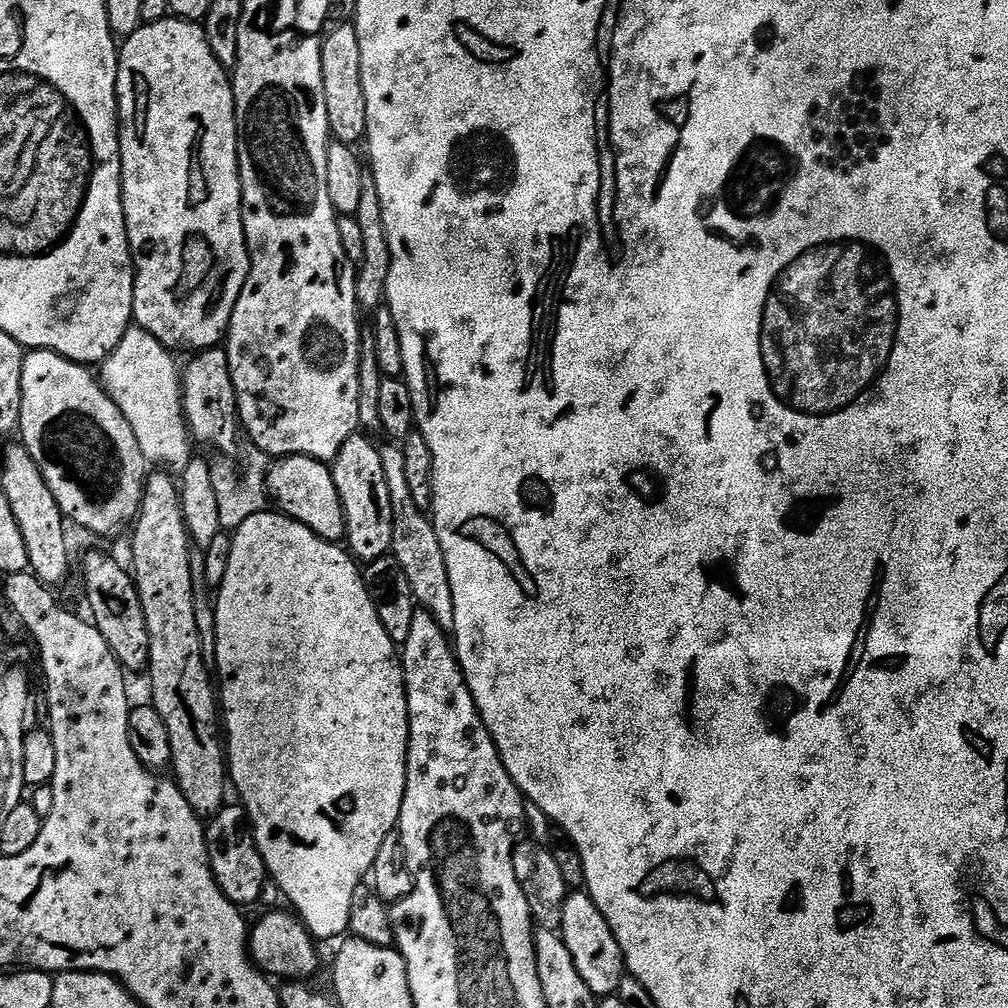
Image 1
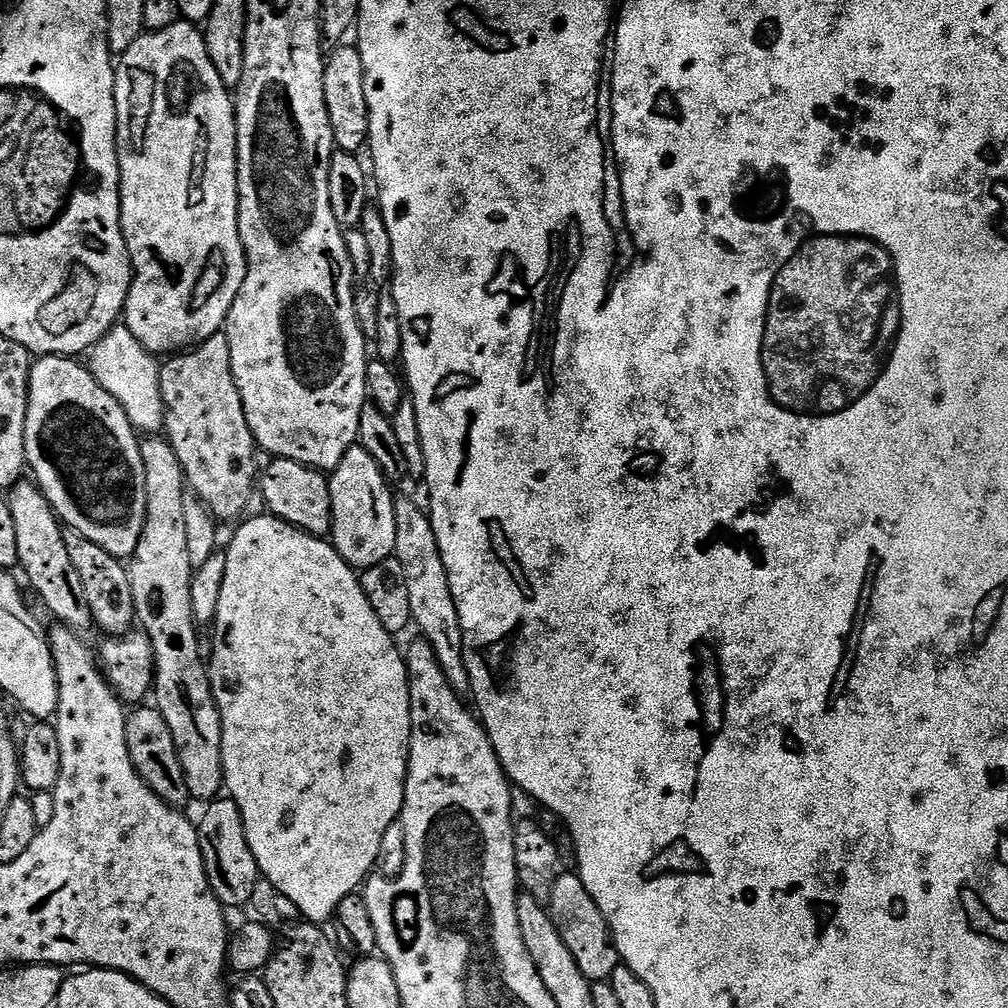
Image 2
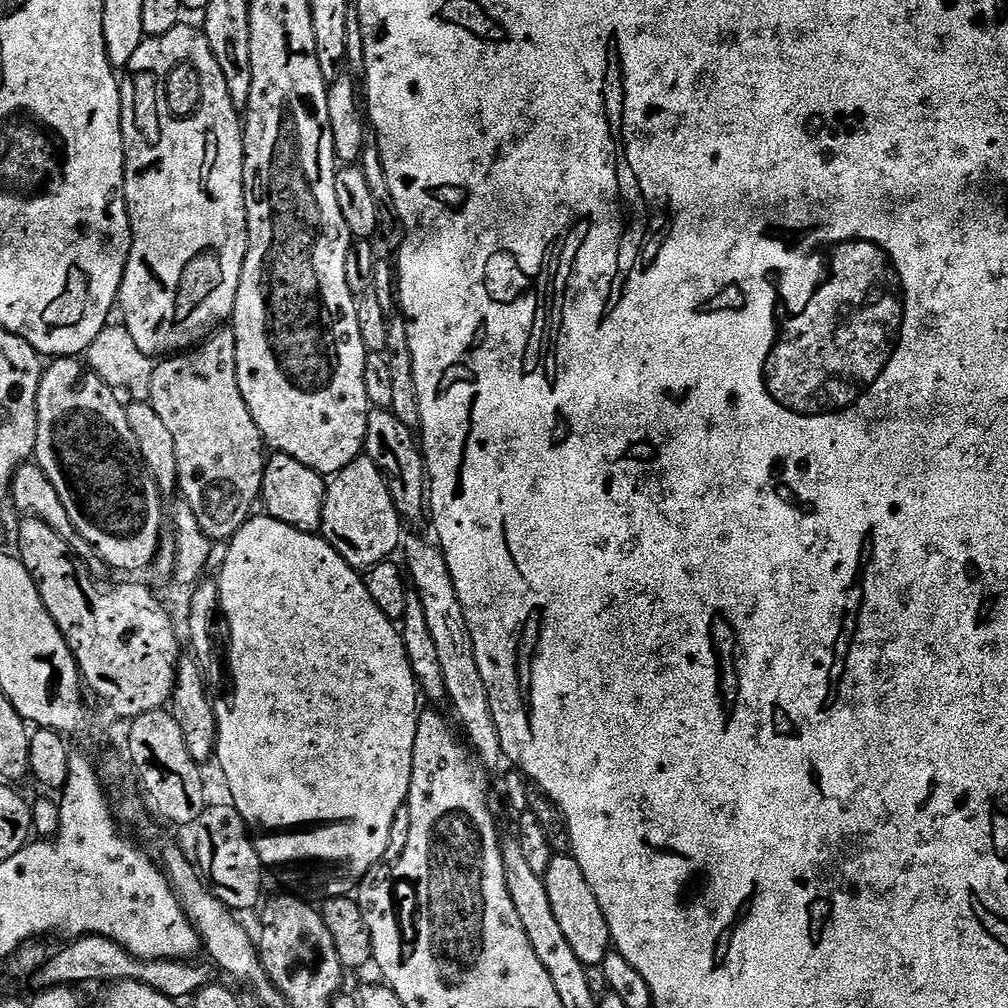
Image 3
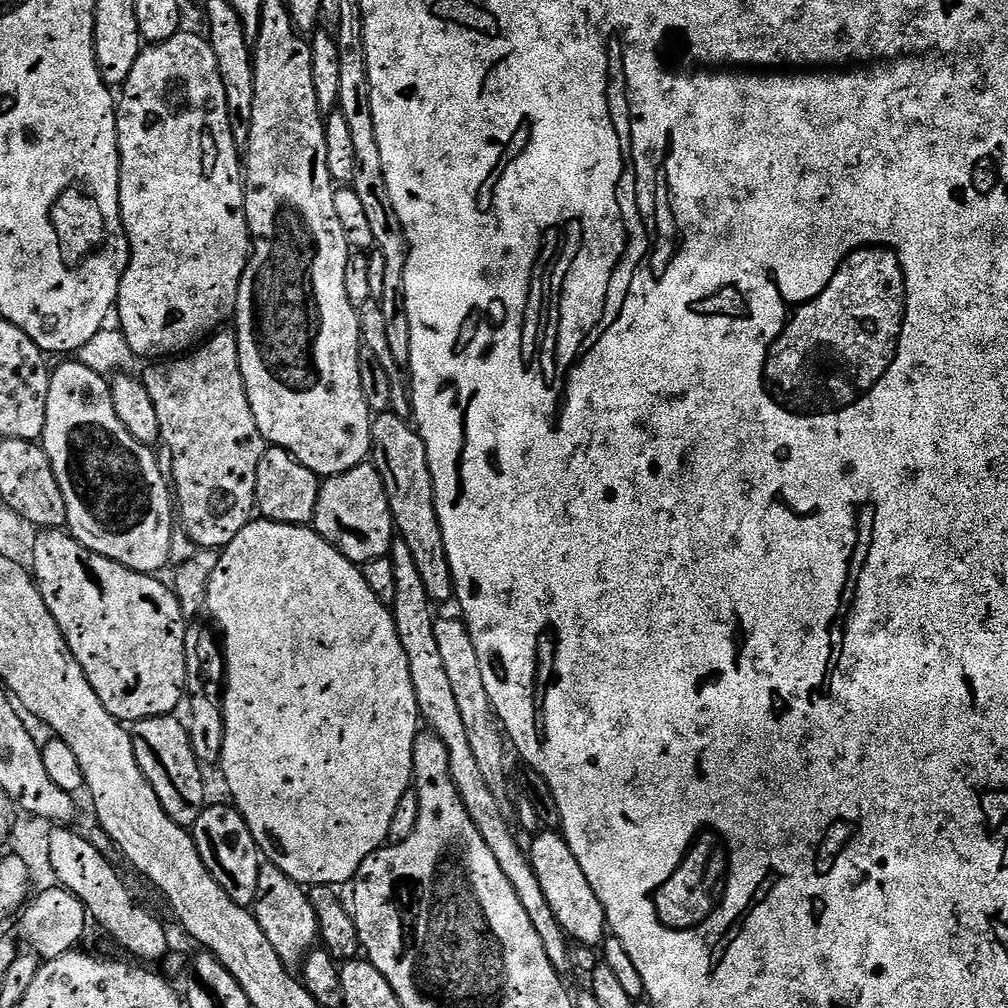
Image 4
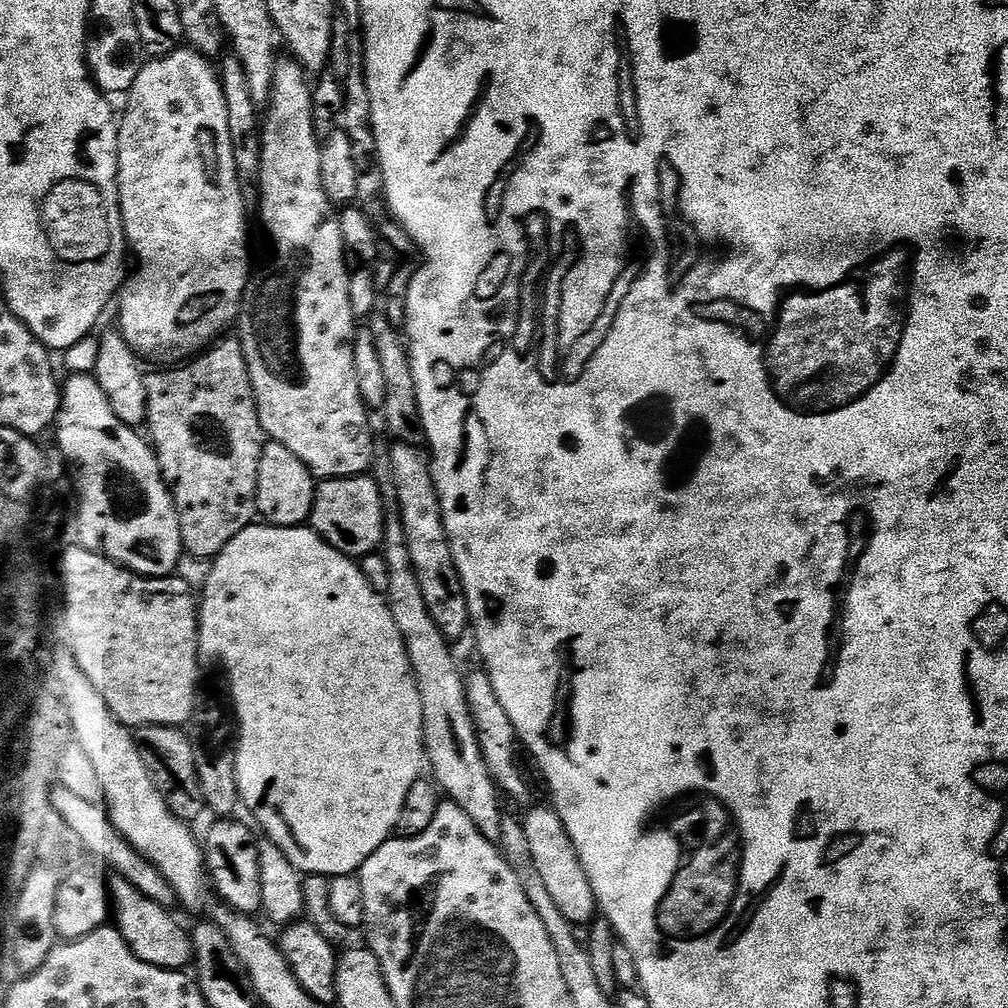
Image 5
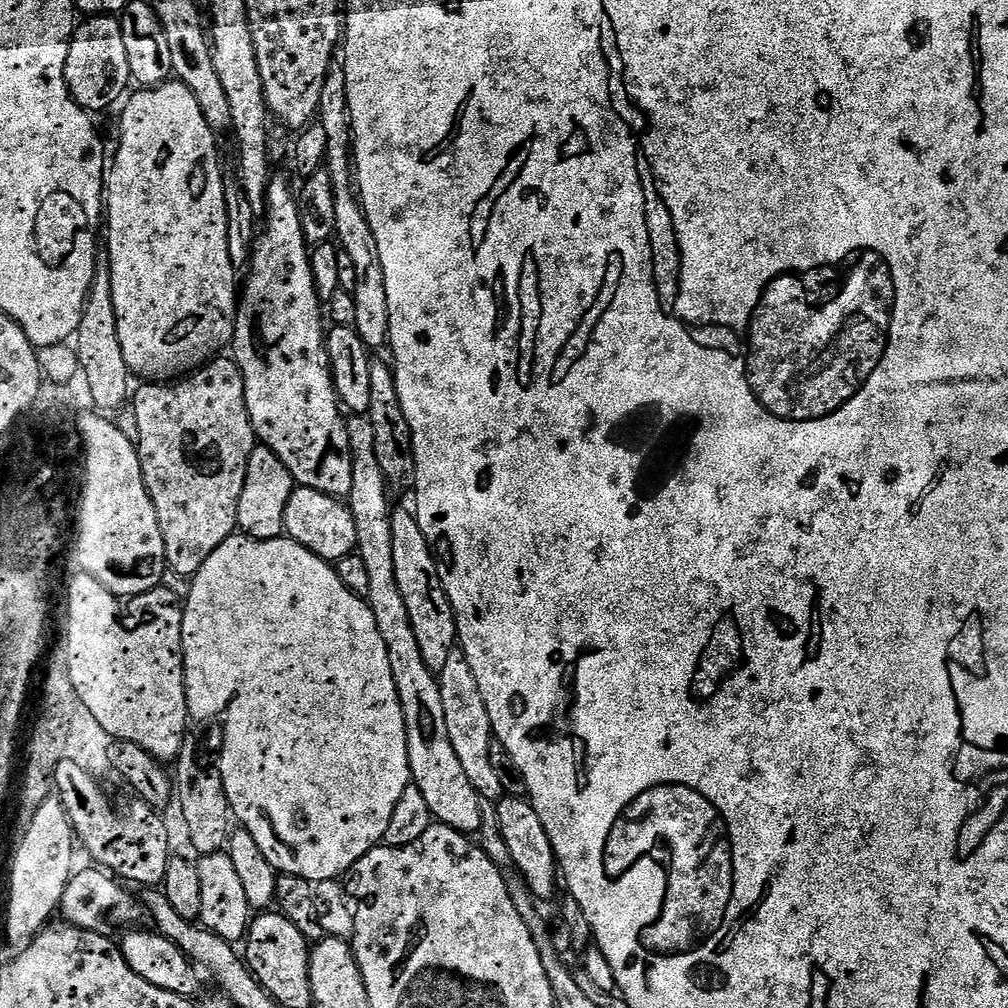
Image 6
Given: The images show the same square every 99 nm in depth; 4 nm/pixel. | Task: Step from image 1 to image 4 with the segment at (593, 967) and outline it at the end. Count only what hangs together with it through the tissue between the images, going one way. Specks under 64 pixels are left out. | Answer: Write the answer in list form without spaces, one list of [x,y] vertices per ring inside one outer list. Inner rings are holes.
[[[544,830],[540,834],[532,848],[530,844],[530,859],[534,874],[538,874],[538,882],[542,885],[542,894],[546,894],[546,902],[550,902],[554,918],[558,918],[558,926],[562,926],[569,941],[577,945],[590,948],[603,945],[609,931],[608,919],[602,902],[598,902],[598,894],[594,894],[594,886],[590,886],[582,866],[578,866],[578,858],[574,858],[574,850],[570,850],[559,831]]]

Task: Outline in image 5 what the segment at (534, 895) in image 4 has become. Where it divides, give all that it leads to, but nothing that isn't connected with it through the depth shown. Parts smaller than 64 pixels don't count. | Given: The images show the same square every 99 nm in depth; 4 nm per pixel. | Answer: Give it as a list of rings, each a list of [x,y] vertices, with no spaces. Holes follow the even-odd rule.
[[[387,459],[375,461],[374,479],[380,485],[384,503],[382,555],[390,570],[390,590],[386,599],[388,609],[392,611],[394,622],[404,639],[418,694],[422,698],[424,750],[430,768],[432,764],[431,775],[441,793],[453,800],[459,808],[466,810],[466,814],[470,814],[470,822],[478,826],[486,839],[499,841],[505,817],[505,813],[500,812],[502,796],[480,749],[476,724],[468,704],[465,673],[456,669],[456,660],[448,649],[451,648],[449,640],[444,637],[442,630],[438,630],[434,618],[430,618],[430,610],[426,610],[426,598],[422,598],[422,586],[418,586],[416,571],[410,562],[406,530],[402,526],[396,502],[396,483],[392,481],[392,466]]]

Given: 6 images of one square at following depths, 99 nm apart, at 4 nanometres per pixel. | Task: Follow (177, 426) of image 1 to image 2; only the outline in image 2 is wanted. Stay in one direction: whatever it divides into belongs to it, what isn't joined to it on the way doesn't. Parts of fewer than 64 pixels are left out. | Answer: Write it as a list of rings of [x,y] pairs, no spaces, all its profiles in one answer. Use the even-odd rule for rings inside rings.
[[[113,326],[90,350],[92,376],[116,398],[130,418],[132,427],[144,434],[156,434],[164,426],[164,402],[160,389],[161,361],[147,352],[127,326]]]

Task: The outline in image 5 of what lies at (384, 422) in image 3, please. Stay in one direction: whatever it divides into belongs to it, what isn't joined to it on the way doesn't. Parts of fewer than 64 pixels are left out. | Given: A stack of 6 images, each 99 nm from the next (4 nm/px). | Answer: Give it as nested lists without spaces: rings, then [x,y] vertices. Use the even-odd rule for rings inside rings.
[[[393,443],[390,463],[392,466],[392,481],[396,483],[396,502],[402,518],[402,526],[406,530],[406,546],[410,550],[410,562],[416,571],[418,586],[422,586],[422,598],[426,598],[426,610],[430,610],[430,618],[442,630],[442,634],[449,642],[456,642],[467,633],[470,628],[468,614],[468,599],[452,557],[452,547],[444,529],[444,515],[440,509],[440,495],[436,493],[436,483],[432,480],[432,465],[429,457],[419,452],[420,448],[410,443]]]

